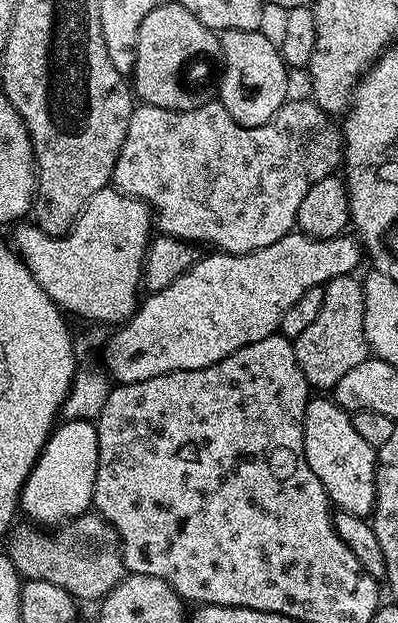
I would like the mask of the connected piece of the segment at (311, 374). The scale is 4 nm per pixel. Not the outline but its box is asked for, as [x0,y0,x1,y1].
[293,274,369,389]

